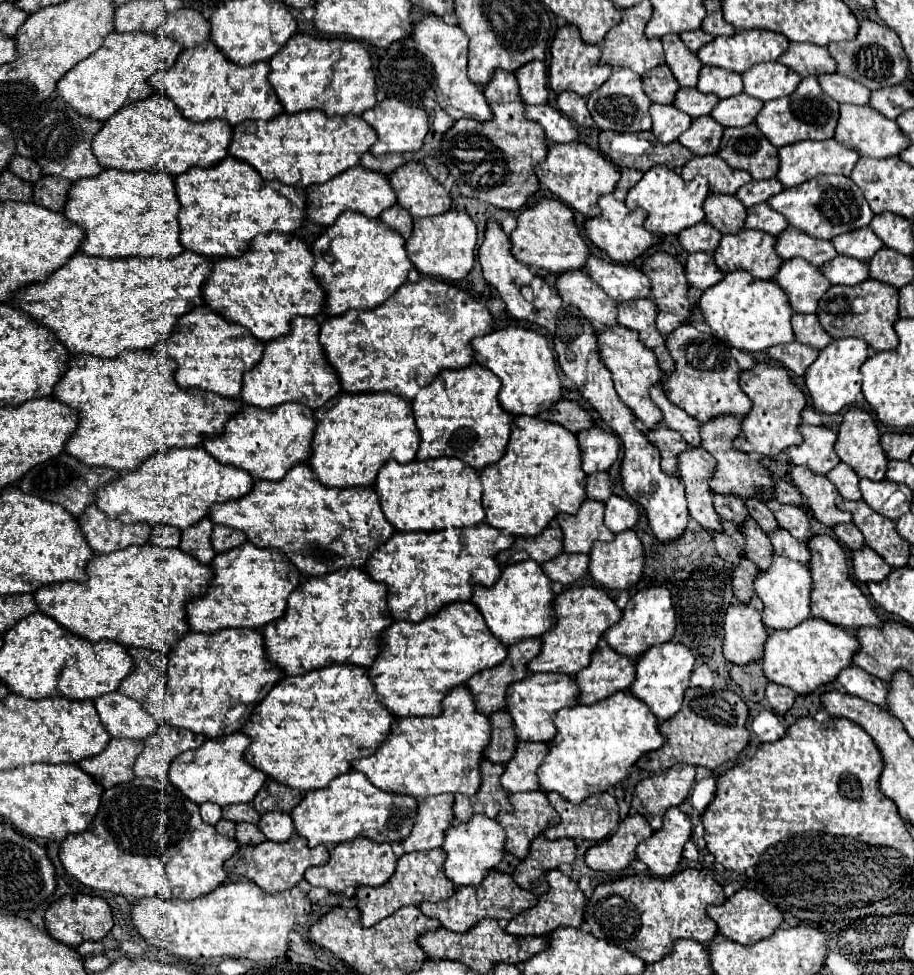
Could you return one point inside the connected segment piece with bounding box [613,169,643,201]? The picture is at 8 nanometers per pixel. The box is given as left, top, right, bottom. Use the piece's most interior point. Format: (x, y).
(629, 177)

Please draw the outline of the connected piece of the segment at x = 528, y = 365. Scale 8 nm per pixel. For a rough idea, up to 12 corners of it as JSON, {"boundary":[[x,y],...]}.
{"boundary":[[507,327],[473,341],[475,363],[501,379],[511,415],[563,397],[541,333]]}

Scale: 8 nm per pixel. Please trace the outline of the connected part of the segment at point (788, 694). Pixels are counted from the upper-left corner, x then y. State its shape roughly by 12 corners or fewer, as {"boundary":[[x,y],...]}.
{"boundary":[[769,683],[769,705],[785,715],[795,703],[795,693],[783,685]]}

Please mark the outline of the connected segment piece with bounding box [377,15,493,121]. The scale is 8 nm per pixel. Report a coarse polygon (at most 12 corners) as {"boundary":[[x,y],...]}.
{"boundary":[[437,15],[379,61],[387,97],[491,121],[469,37]]}

